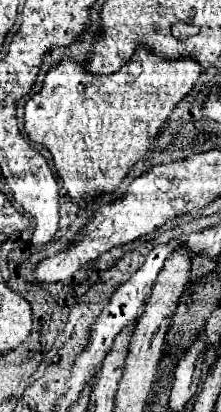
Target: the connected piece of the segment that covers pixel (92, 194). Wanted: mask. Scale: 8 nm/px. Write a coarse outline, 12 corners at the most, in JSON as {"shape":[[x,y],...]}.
{"shape":[[138,49],[46,73],[24,131],[70,199],[114,193],[198,83]]}

